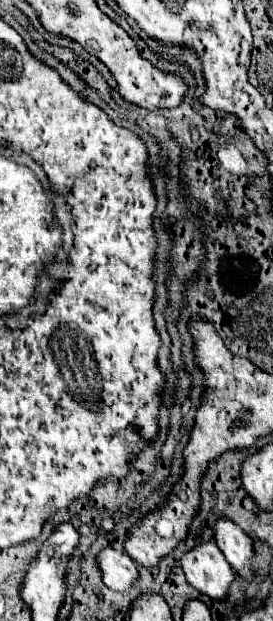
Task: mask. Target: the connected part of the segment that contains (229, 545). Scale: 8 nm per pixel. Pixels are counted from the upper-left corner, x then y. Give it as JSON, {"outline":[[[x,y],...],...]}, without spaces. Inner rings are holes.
{"outline":[[[227,517],[215,519],[213,535],[215,535],[217,547],[221,549],[221,553],[229,561],[229,565],[241,577],[251,579],[253,577],[253,571],[251,571],[253,541],[251,541],[251,537],[241,527],[237,527],[231,519],[227,519]]]}

